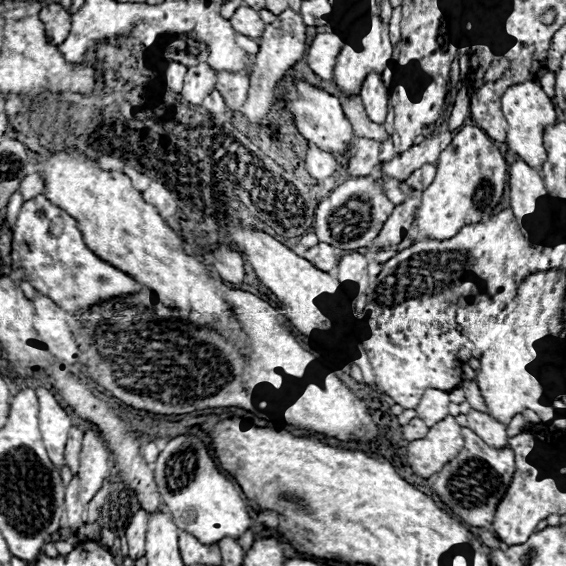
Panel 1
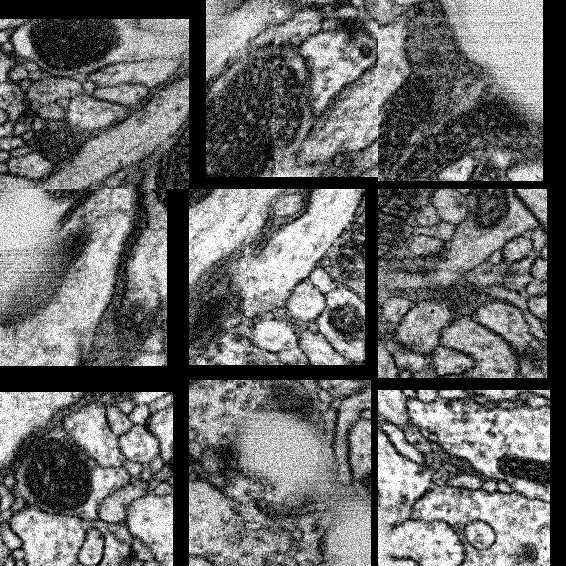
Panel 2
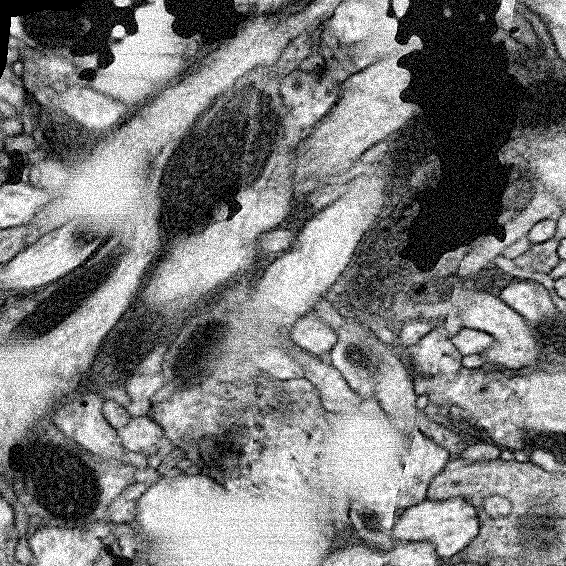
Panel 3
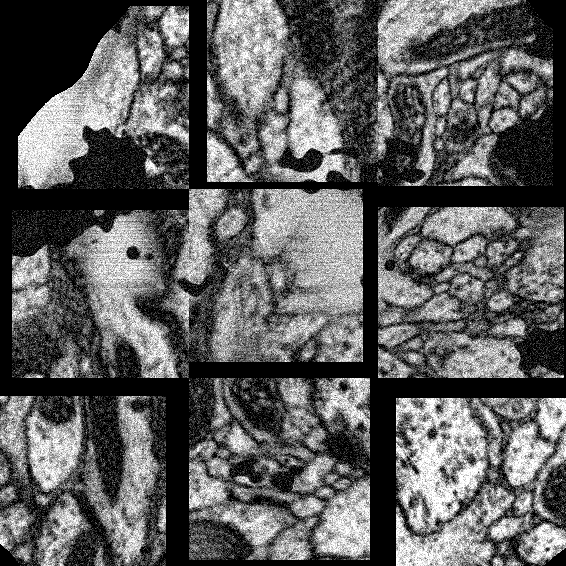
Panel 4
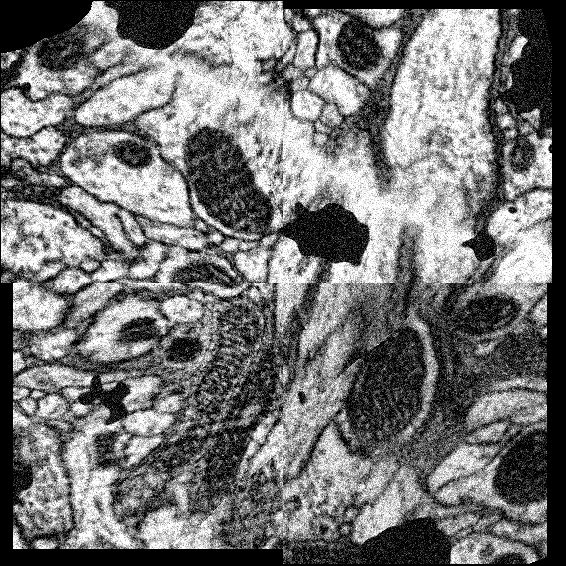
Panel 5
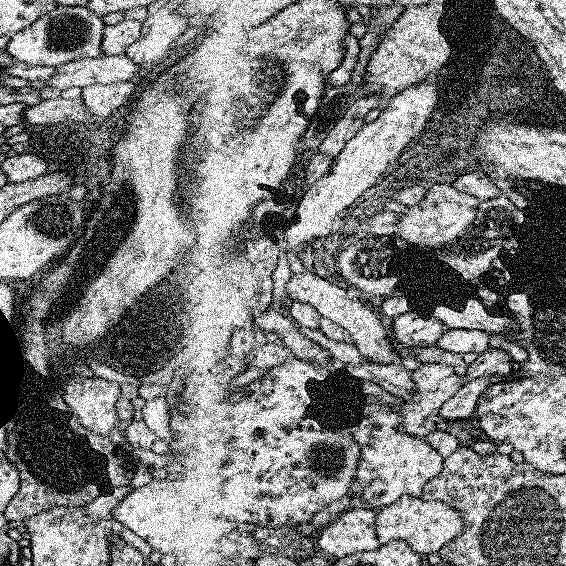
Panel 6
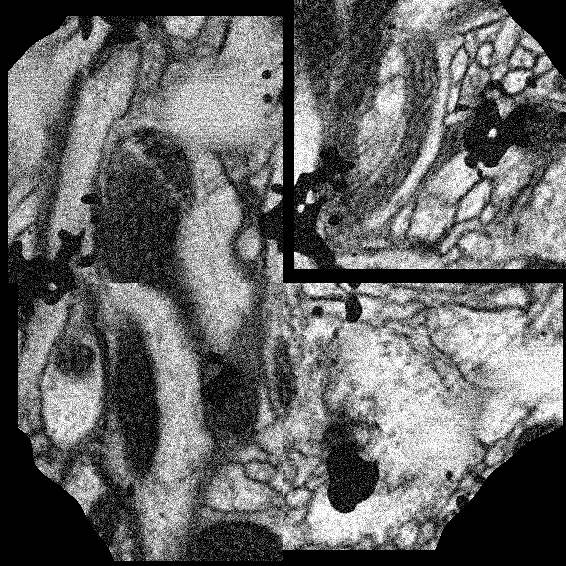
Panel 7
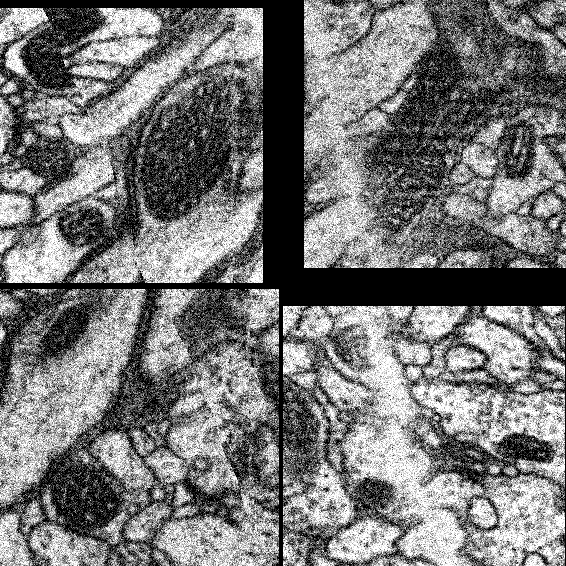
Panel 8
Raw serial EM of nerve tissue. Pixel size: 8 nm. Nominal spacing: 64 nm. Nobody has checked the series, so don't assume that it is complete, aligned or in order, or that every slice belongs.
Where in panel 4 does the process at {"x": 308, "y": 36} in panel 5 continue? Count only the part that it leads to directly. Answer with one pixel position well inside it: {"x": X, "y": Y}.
{"x": 291, "y": 553}

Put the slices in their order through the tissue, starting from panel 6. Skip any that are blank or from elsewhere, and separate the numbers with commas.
6, 4, 7, 3, 2, 8, 1, 5

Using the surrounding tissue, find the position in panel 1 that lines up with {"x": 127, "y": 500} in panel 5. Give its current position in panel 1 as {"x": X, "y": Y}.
{"x": 119, "y": 52}

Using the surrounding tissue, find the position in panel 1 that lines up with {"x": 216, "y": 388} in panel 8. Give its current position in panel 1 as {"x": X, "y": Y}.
{"x": 394, "y": 346}

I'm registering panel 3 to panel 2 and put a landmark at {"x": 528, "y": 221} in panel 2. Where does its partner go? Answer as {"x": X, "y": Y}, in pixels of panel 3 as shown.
{"x": 554, "y": 203}

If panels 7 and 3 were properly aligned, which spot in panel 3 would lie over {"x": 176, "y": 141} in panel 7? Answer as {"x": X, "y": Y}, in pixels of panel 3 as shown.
{"x": 278, "y": 124}

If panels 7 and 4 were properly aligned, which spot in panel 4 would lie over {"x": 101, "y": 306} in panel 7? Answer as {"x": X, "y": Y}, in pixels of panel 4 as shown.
{"x": 106, "y": 343}

